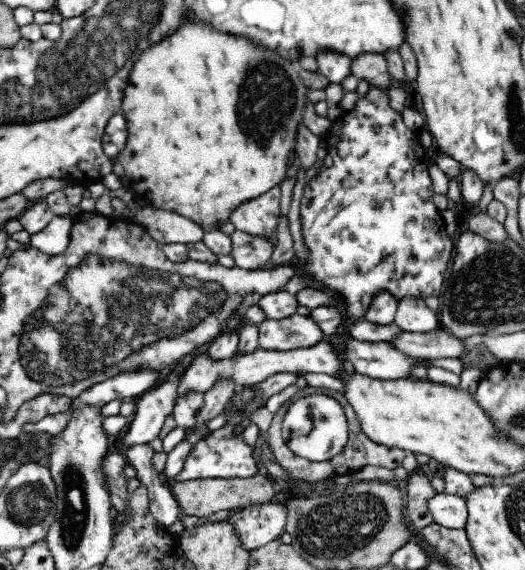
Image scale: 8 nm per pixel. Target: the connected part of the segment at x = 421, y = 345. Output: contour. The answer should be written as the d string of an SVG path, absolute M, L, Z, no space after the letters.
M440 328L429 333L401 332L389 342L401 353L420 359L459 358L465 347L459 337Z

